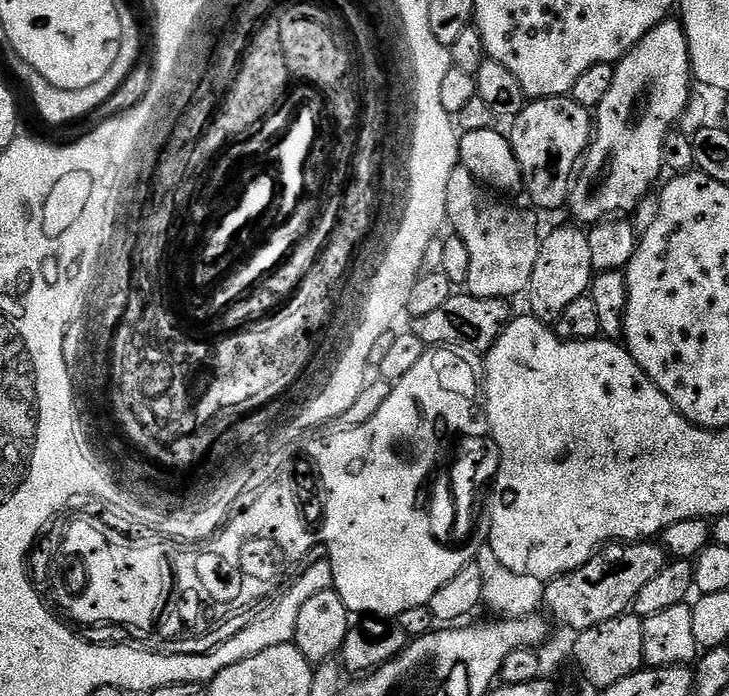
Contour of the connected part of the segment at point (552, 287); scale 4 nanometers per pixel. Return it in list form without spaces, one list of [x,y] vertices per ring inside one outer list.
[[[571,226],[572,228],[556,228],[552,233],[545,235],[540,242],[540,253],[538,254],[538,262],[534,262],[534,274],[532,275],[532,283],[530,291],[527,293],[528,304],[531,315],[537,320],[549,326],[555,325],[558,318],[562,318],[562,314],[566,311],[566,306],[570,306],[570,302],[574,302],[577,298],[589,295],[594,269],[590,262],[590,246],[588,245],[588,232],[583,227]]]

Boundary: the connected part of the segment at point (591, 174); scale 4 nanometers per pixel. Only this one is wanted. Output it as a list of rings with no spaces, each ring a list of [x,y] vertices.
[[[676,18],[663,20],[661,24],[654,26],[654,30],[650,30],[650,34],[646,34],[646,38],[642,38],[642,42],[635,44],[634,47],[618,61],[615,65],[615,70],[614,86],[610,86],[606,98],[602,98],[600,107],[595,109],[594,112],[592,143],[588,145],[588,151],[584,153],[584,159],[579,165],[578,171],[575,173],[574,179],[570,185],[566,208],[567,211],[572,211],[572,216],[576,219],[573,221],[580,226],[595,226],[609,218],[615,217],[617,214],[631,214],[636,211],[638,202],[653,191],[652,183],[659,178],[660,172],[662,173],[662,169],[664,168],[664,139],[679,125],[680,116],[686,110],[688,101],[693,99],[694,96],[694,92],[692,92],[692,88],[694,89],[694,77],[692,75],[688,39],[684,33],[683,24]]]

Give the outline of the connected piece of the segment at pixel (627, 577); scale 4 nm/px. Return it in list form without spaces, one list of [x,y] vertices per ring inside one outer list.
[[[609,543],[578,570],[547,581],[543,607],[552,611],[553,621],[576,628],[577,633],[585,632],[590,626],[598,626],[598,622],[610,622],[610,618],[625,615],[635,605],[642,586],[662,571],[665,563],[666,552],[659,543]]]

